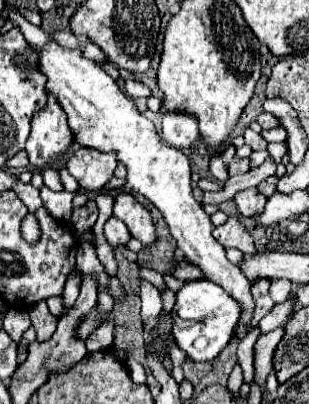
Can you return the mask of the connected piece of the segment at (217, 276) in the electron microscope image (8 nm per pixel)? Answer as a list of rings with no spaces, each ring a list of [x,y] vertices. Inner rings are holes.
[[[47,42],[43,46],[33,46],[29,44],[29,48],[33,48],[37,52],[37,66],[39,66],[39,72],[43,76],[47,76],[47,84],[45,84],[45,90],[49,94],[53,94],[57,98],[57,102],[61,104],[63,112],[67,114],[67,122],[69,122],[69,128],[73,132],[73,140],[83,146],[83,148],[93,148],[93,150],[99,150],[99,152],[115,152],[117,154],[117,160],[125,164],[127,168],[127,188],[129,190],[135,190],[137,194],[145,196],[149,202],[155,204],[155,208],[163,214],[173,238],[177,240],[177,246],[185,252],[185,258],[199,266],[207,280],[213,280],[215,284],[219,284],[221,288],[225,288],[227,294],[231,294],[237,302],[241,302],[243,306],[243,314],[241,314],[241,322],[239,322],[239,330],[245,332],[245,328],[249,326],[249,320],[251,320],[251,306],[253,306],[253,298],[251,298],[251,284],[247,282],[247,278],[243,278],[243,272],[231,264],[225,256],[225,248],[213,238],[213,224],[209,220],[209,216],[205,214],[205,210],[201,208],[201,204],[193,198],[191,194],[191,164],[189,164],[189,158],[177,150],[177,148],[171,148],[167,144],[161,142],[155,126],[151,120],[147,120],[133,104],[133,100],[129,96],[125,96],[125,92],[117,86],[117,82],[95,62],[83,58],[81,50],[71,50],[71,48],[63,48],[59,46],[57,42]]]

